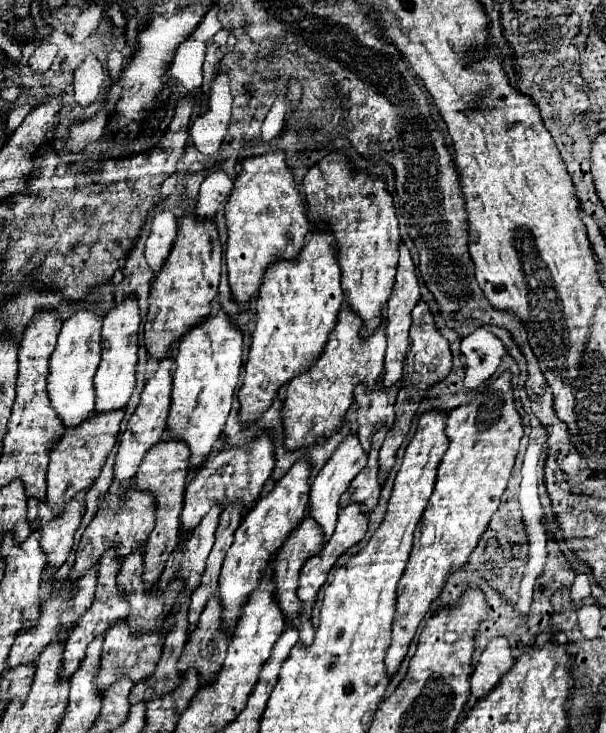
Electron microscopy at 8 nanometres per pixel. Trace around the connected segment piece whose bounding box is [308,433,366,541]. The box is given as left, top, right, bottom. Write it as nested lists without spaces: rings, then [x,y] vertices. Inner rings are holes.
[[[350,433],[342,445],[334,451],[334,455],[328,459],[328,463],[320,469],[320,473],[316,475],[312,487],[310,487],[310,511],[308,515],[312,519],[316,519],[316,523],[320,523],[322,531],[324,531],[324,541],[328,541],[332,537],[332,531],[336,527],[336,519],[338,519],[338,503],[340,503],[340,495],[348,489],[350,481],[366,467],[366,455],[364,449],[358,443],[358,435]]]

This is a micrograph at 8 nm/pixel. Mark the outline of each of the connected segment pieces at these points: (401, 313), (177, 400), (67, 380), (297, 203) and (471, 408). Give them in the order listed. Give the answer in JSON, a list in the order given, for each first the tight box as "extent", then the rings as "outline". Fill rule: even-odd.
[{"extent":[382,243,420,387],"outline":[[[400,243],[400,263],[398,263],[398,273],[396,273],[396,283],[392,289],[392,297],[388,301],[388,325],[386,325],[386,339],[388,339],[388,349],[386,349],[386,359],[384,359],[384,377],[382,383],[384,387],[392,387],[396,381],[402,377],[402,361],[408,349],[408,331],[412,325],[412,309],[420,301],[420,287],[416,279],[416,267],[410,259],[410,253],[404,243]]]},{"extent":[168,309,242,469],"outline":[[[218,309],[216,317],[208,317],[198,327],[190,329],[180,339],[176,351],[178,355],[172,405],[168,411],[168,431],[170,439],[188,445],[190,469],[198,469],[212,453],[230,413],[242,367],[242,333],[230,323],[228,315]]]},{"extent":[48,309,102,427],"outline":[[[82,309],[64,321],[58,345],[50,357],[48,399],[64,427],[78,427],[94,411],[94,375],[100,363],[100,327],[102,317],[94,309]]]},{"extent":[224,151,310,311],"outline":[[[282,151],[266,153],[242,163],[242,173],[234,181],[224,217],[228,225],[228,283],[232,289],[232,297],[236,299],[240,309],[246,311],[260,293],[266,267],[270,267],[276,259],[298,259],[310,231],[306,205],[300,199],[292,171],[284,161]]]},{"extent":[384,371,524,677],"outline":[[[506,371],[500,379],[484,385],[470,405],[450,411],[444,433],[448,437],[448,449],[438,467],[436,487],[422,515],[418,535],[414,537],[408,565],[396,587],[392,643],[384,659],[388,677],[398,671],[420,621],[426,617],[430,605],[440,597],[446,577],[468,563],[470,553],[476,549],[482,533],[500,505],[500,497],[508,485],[518,445],[524,435],[524,425],[512,399],[510,373]],[[426,527],[430,527],[434,533],[420,535]]]}]

